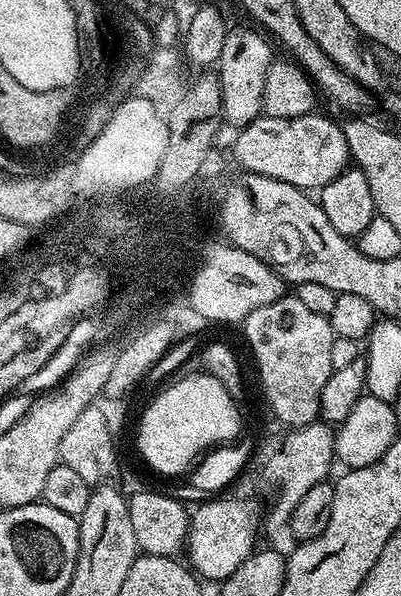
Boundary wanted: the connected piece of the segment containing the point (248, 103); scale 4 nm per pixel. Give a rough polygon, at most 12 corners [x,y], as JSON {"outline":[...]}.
{"outline":[[233,27],[218,61],[220,115],[232,130],[264,111],[274,53]]}

